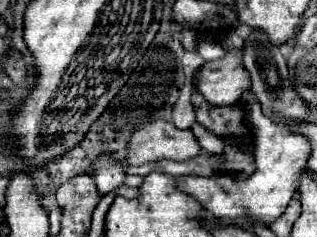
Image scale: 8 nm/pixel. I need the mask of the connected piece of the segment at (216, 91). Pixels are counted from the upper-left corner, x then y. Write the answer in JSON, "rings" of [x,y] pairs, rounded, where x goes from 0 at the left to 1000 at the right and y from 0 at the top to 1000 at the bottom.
{"rings":[[[716,228],[703,253],[640,270],[615,304],[615,329],[621,388],[672,447],[735,447],[785,363],[785,312],[760,287],[748,228]]]}

